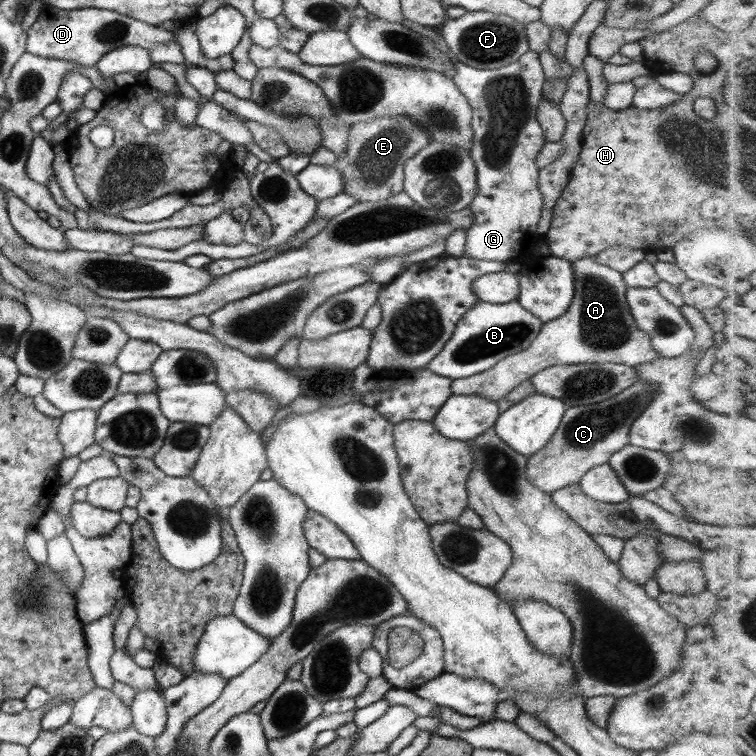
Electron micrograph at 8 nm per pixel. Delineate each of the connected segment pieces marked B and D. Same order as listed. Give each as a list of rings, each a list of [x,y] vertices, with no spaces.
[[[516,301],[491,307],[477,302],[455,325],[453,335],[425,368],[437,376],[455,380],[483,372],[505,356],[511,356],[530,346],[539,335],[542,323],[523,310]]]
[[[43,5],[39,16],[27,28],[25,51],[53,59],[73,61],[83,66],[94,65],[101,55],[122,46],[138,46],[150,52],[154,46],[173,41],[173,34],[160,26],[151,26],[117,12],[98,8],[59,10]]]

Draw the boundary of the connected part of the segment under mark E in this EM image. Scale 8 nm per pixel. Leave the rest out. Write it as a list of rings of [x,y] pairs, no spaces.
[[[389,115],[359,121],[347,132],[345,152],[337,156],[333,167],[341,173],[341,192],[355,197],[355,202],[375,202],[402,191],[403,164],[429,142],[427,131],[403,115]]]

